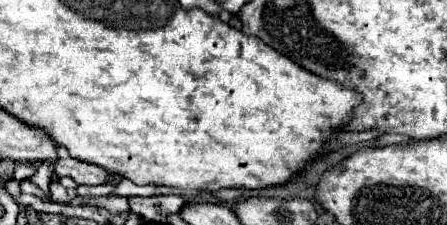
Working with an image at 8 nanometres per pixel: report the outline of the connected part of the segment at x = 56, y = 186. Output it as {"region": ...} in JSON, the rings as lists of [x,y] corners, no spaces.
{"region":[[[58,181],[50,183],[50,193],[54,201],[72,201],[76,197],[76,189],[66,189]]]}

